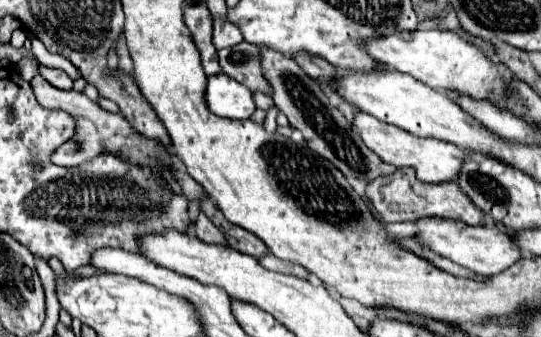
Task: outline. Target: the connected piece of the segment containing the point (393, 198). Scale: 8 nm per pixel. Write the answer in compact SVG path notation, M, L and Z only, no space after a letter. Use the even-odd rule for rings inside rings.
M398 167L388 177L376 177L366 185L366 203L380 217L382 223L404 223L418 221L424 217L440 217L440 219L456 219L466 225L480 225L484 221L484 213L458 189L456 183L440 183L430 185L416 179L412 169Z

